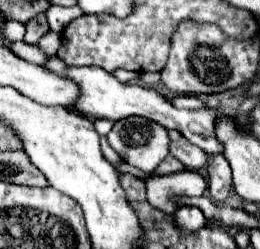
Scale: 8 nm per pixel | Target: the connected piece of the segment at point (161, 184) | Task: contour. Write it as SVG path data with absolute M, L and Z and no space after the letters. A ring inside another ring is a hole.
M182 171L166 177L152 173L144 179L144 183L148 203L164 213L172 213L178 207L176 197L198 197L206 191L206 179L198 171Z

